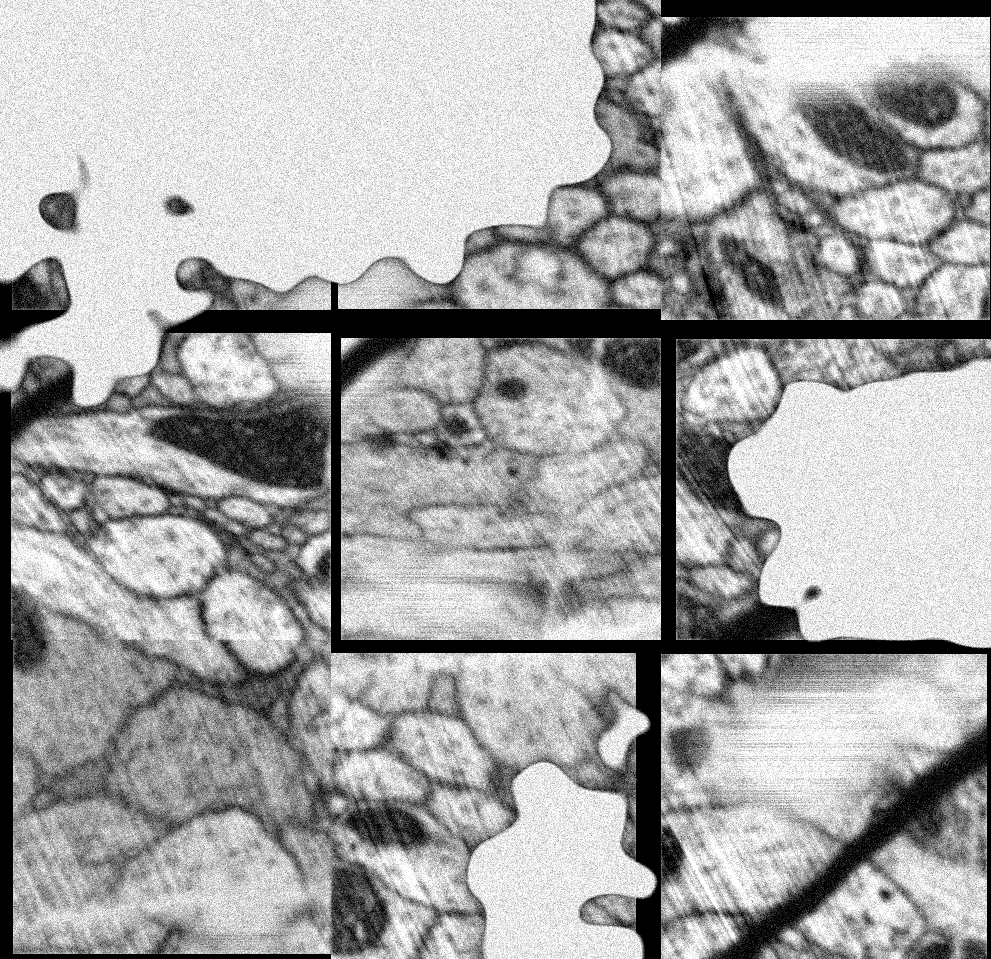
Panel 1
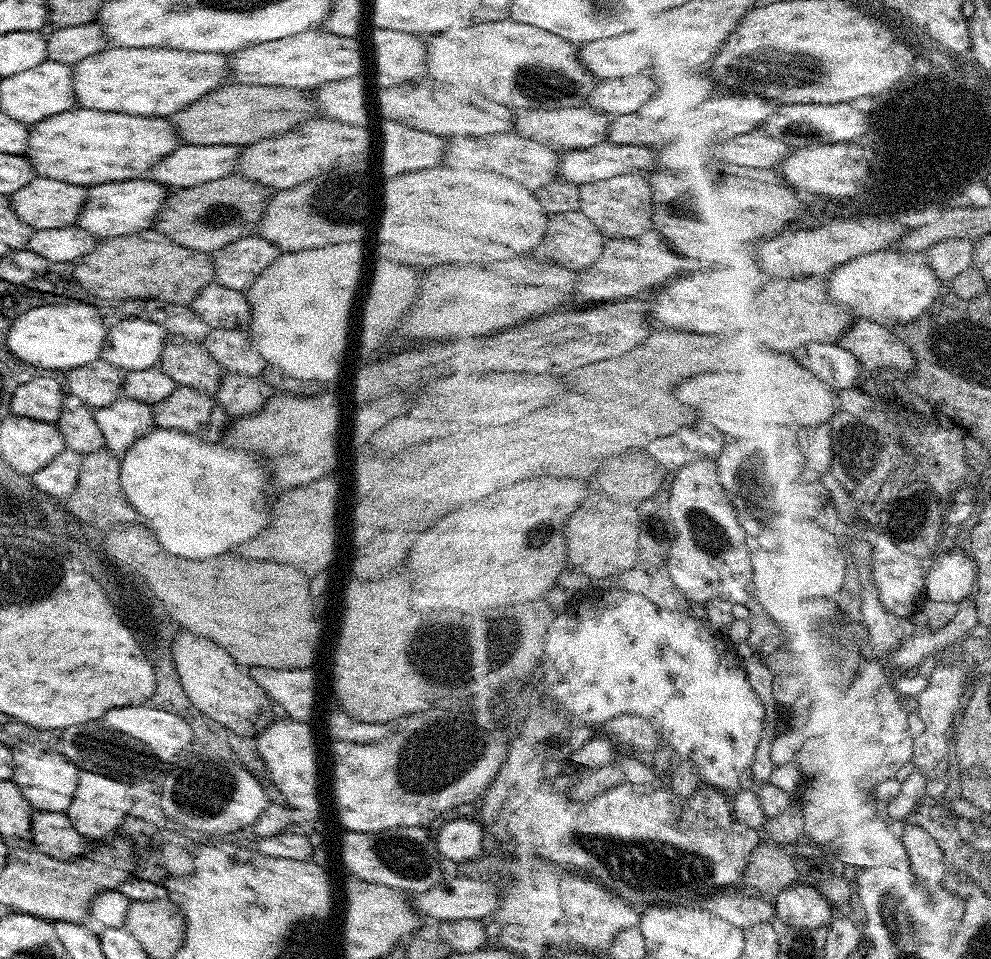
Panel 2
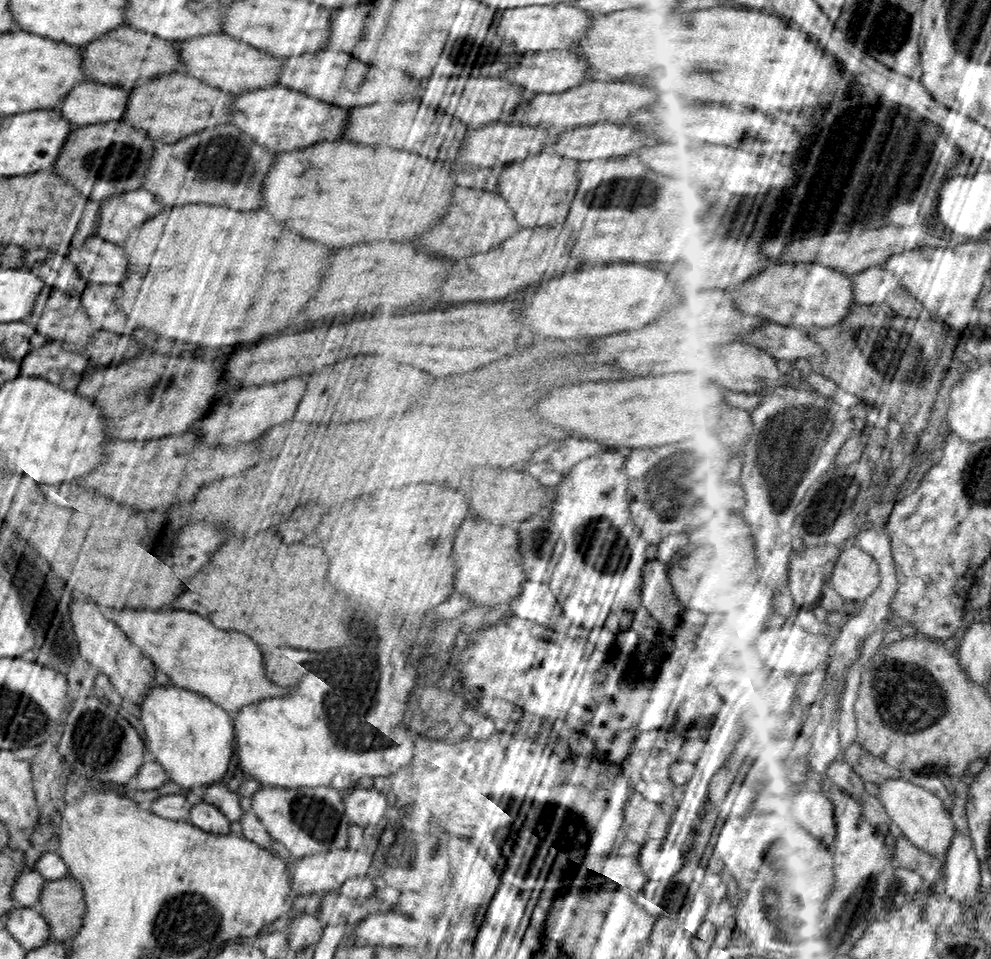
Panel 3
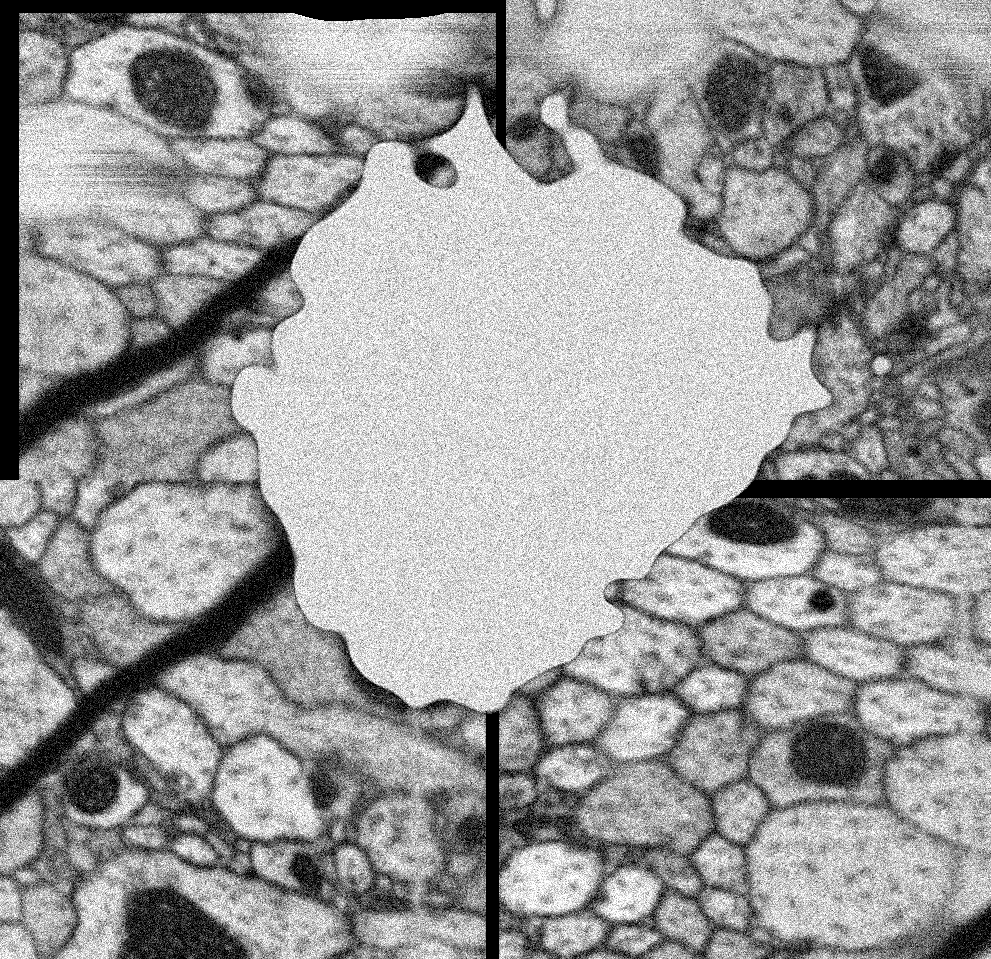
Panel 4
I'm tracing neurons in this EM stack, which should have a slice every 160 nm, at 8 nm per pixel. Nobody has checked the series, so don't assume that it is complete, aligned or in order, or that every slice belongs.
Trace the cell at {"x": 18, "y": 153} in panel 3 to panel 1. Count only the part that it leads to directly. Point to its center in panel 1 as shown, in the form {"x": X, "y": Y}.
{"x": 561, "y": 213}

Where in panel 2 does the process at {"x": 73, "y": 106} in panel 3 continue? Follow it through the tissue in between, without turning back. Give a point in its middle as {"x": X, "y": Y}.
{"x": 194, "y": 165}

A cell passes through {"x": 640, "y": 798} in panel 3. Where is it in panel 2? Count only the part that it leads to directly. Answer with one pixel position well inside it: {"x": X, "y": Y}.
{"x": 770, "y": 870}

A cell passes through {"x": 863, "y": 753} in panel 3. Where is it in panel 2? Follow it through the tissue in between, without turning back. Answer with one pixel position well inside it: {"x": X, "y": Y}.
{"x": 987, "y": 793}

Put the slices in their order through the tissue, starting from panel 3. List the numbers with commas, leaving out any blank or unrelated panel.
3, 2, 4, 1

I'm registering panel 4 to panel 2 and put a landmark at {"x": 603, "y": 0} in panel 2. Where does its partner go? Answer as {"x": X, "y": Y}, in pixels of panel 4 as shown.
{"x": 166, "y": 92}

